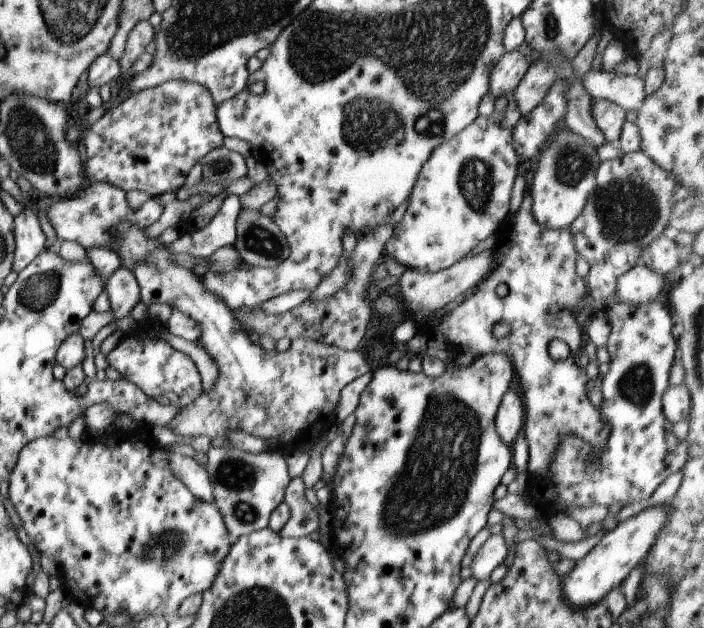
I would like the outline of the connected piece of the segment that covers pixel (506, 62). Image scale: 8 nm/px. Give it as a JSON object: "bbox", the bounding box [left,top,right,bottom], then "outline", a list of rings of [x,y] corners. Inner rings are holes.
{"bbox":[488,49,530,100],"outline":[[[518,49],[506,51],[506,54],[498,60],[492,69],[488,94],[492,94],[496,100],[506,96],[508,92],[513,92],[529,68],[530,58],[528,56],[518,52]]]}

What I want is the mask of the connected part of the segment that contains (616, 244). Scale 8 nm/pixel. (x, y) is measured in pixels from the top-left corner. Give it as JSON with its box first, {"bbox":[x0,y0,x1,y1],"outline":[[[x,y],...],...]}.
{"bbox":[569,151,677,300],"outline":[[[642,151],[601,161],[595,177],[595,191],[569,229],[578,256],[589,262],[589,273],[585,280],[587,290],[600,300],[612,294],[614,282],[636,266],[642,248],[668,233],[668,220],[677,202],[674,200],[677,183]]]}

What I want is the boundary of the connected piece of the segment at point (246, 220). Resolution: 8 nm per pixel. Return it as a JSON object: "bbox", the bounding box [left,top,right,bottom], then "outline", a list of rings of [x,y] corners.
{"bbox":[233,208,290,268],"outline":[[[241,208],[233,246],[247,267],[278,268],[290,256],[286,236],[263,210]]]}

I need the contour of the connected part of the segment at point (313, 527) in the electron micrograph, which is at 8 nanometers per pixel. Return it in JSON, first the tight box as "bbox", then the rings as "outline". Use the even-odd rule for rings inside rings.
{"bbox":[280,476,320,538],"outline":[[[302,476],[292,478],[287,486],[284,501],[290,508],[291,517],[280,531],[284,538],[309,537],[310,534],[320,530],[318,511],[306,499],[304,489]]]}

